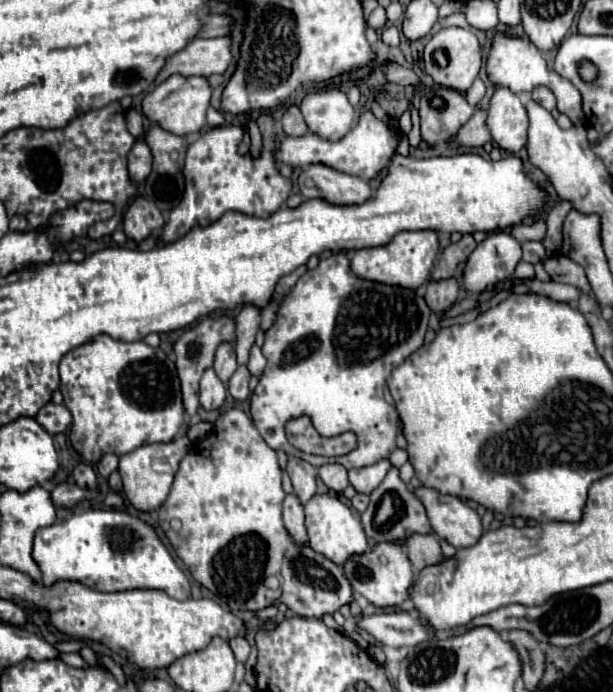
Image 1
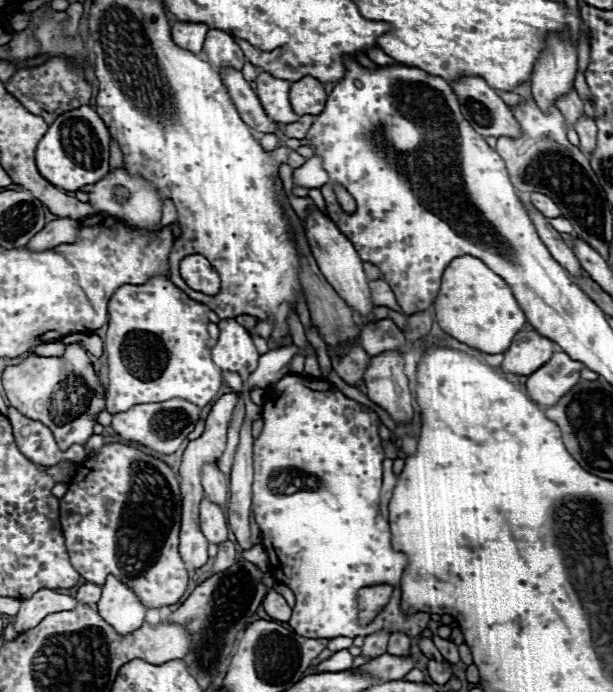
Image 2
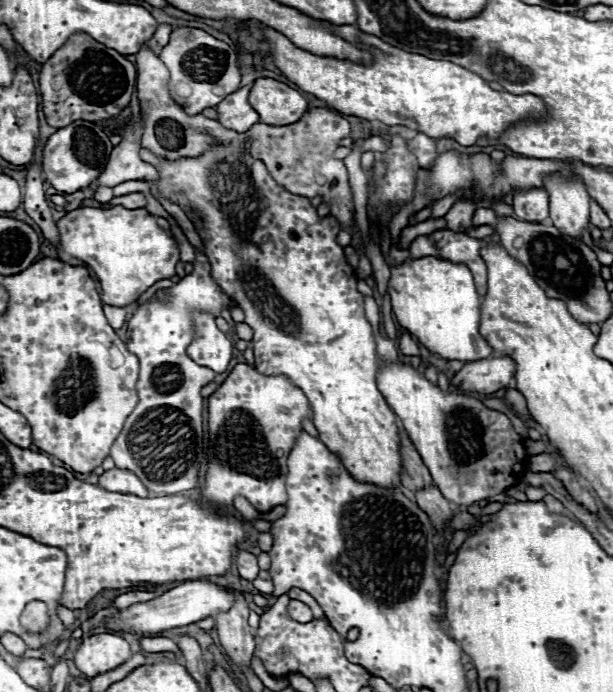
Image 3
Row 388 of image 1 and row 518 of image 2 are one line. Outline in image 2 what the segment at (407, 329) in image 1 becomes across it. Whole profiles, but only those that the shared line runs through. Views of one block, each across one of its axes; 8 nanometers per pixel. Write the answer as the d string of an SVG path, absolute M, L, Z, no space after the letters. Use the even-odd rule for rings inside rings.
M290 374L290 376L284 376L282 380L278 380L272 388L266 390L266 396L264 396L264 406L262 406L262 420L264 420L264 428L260 432L260 436L254 440L254 484L252 484L252 510L254 510L254 516L256 516L256 524L262 532L262 546L264 550L270 554L270 564L272 564L272 572L274 576L288 584L292 588L292 592L296 594L296 604L292 608L292 618L288 620L288 624L300 634L300 636L306 636L306 638L336 638L336 636L348 636L348 638L354 638L354 636L368 636L380 628L388 628L390 632L406 632L408 636L418 636L426 626L428 626L428 620L430 620L430 614L426 612L416 612L416 614L404 614L400 608L400 578L402 578L402 572L408 564L406 556L398 550L392 548L392 534L390 534L390 526L388 522L382 518L380 514L380 486L382 486L382 460L384 460L384 450L382 450L382 440L378 436L378 424L380 424L380 418L378 414L374 414L370 408L358 404L356 400L350 400L346 398L342 392L336 390L334 384L326 382L326 392L320 392L320 390L314 390L310 388L312 382L304 376L296 376L296 374ZM374 584L390 584L394 588L392 596L390 596L390 602L388 606L384 608L382 616L376 616L370 624L366 626L360 626L360 620L358 620L358 602L356 602L356 596L358 596L358 590L360 588L366 588L366 586L374 586Z

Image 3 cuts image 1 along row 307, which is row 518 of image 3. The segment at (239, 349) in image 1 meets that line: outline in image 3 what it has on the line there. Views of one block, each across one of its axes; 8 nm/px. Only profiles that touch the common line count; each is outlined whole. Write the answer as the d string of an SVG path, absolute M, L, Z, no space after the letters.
M236 496L236 498L234 498L234 508L240 512L240 516L242 516L244 520L256 520L258 514L260 514L244 496Z

